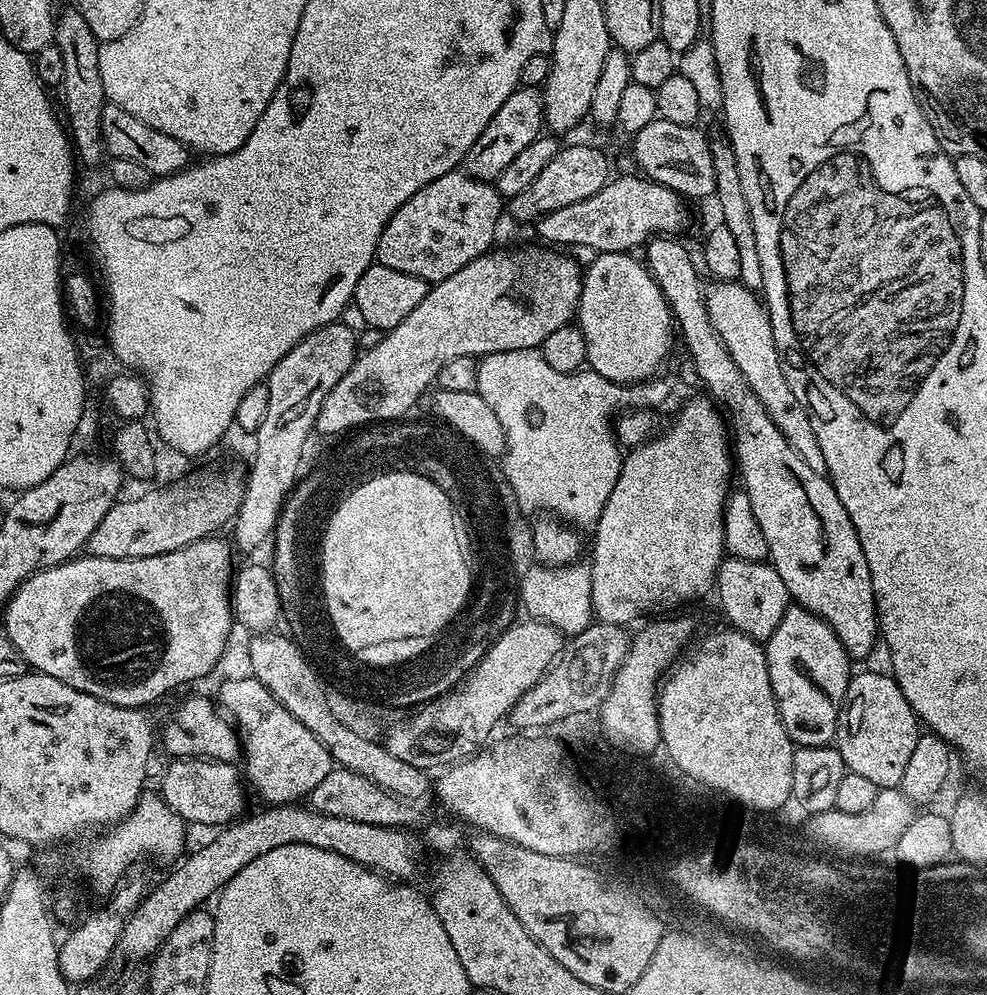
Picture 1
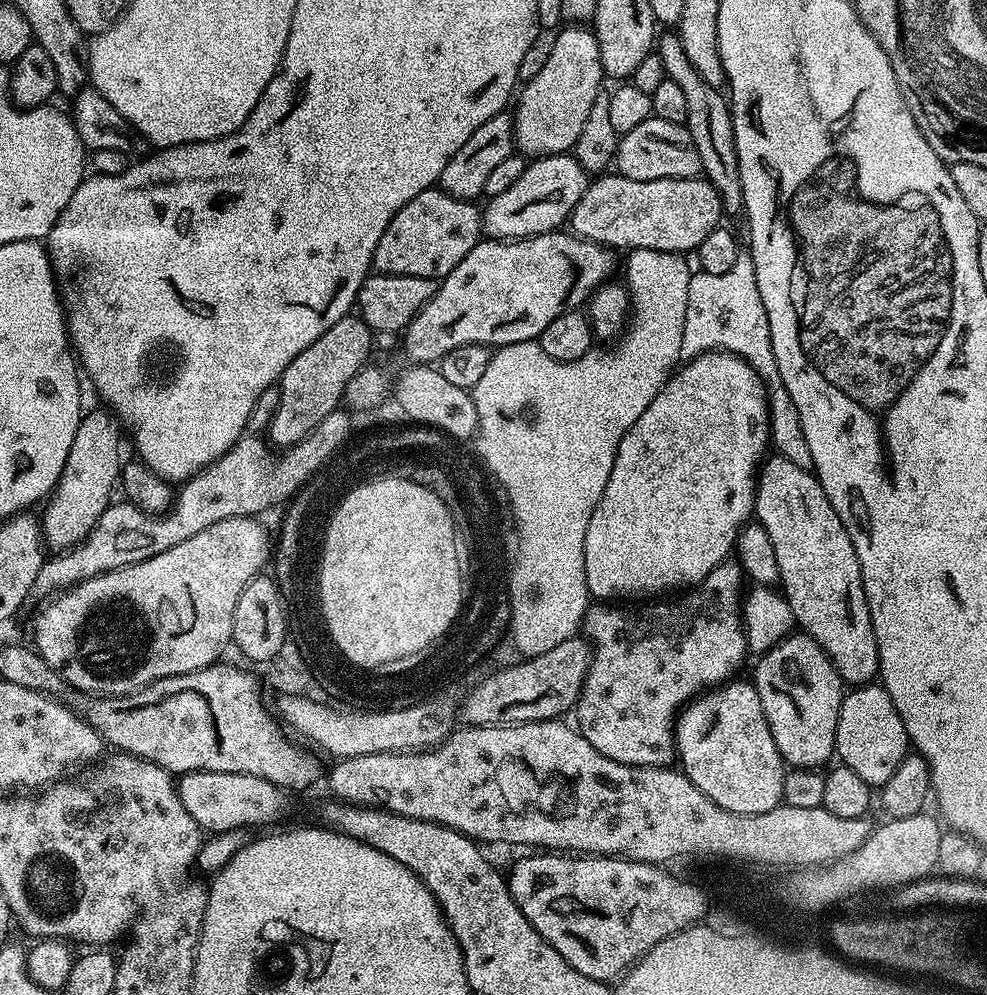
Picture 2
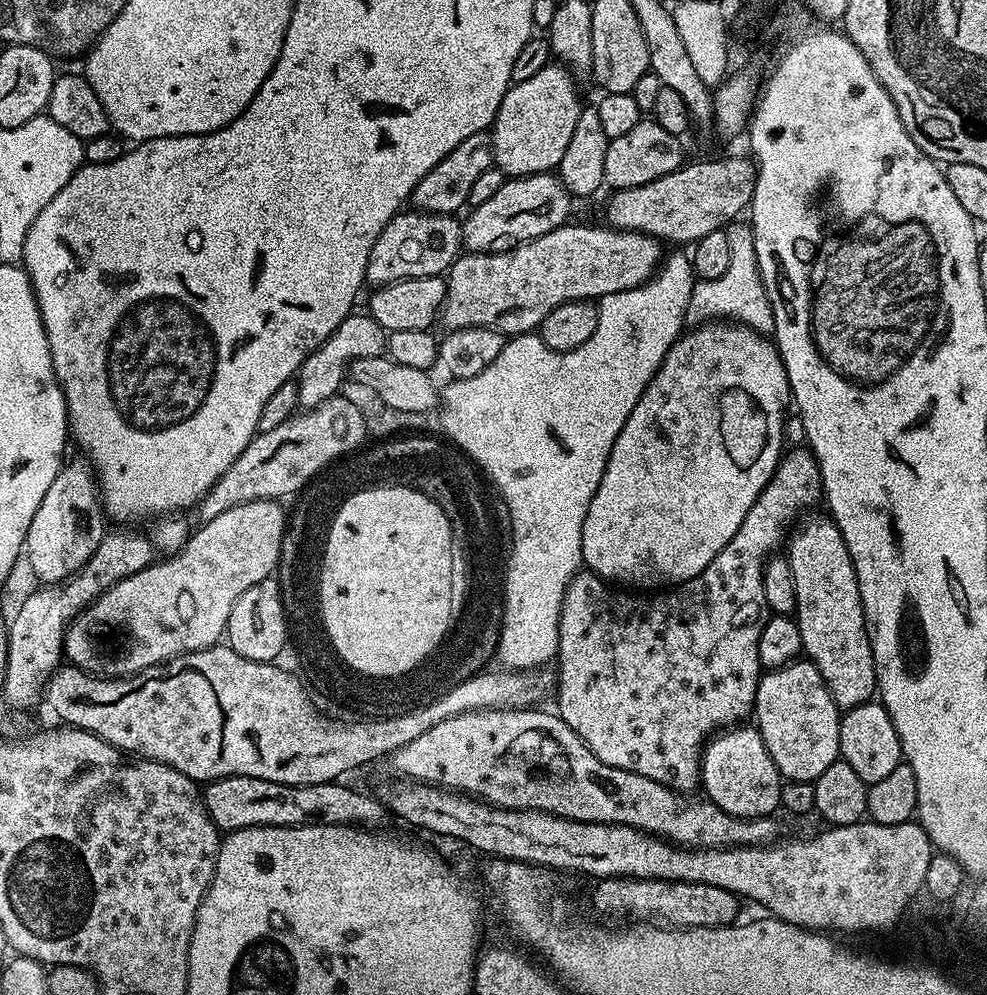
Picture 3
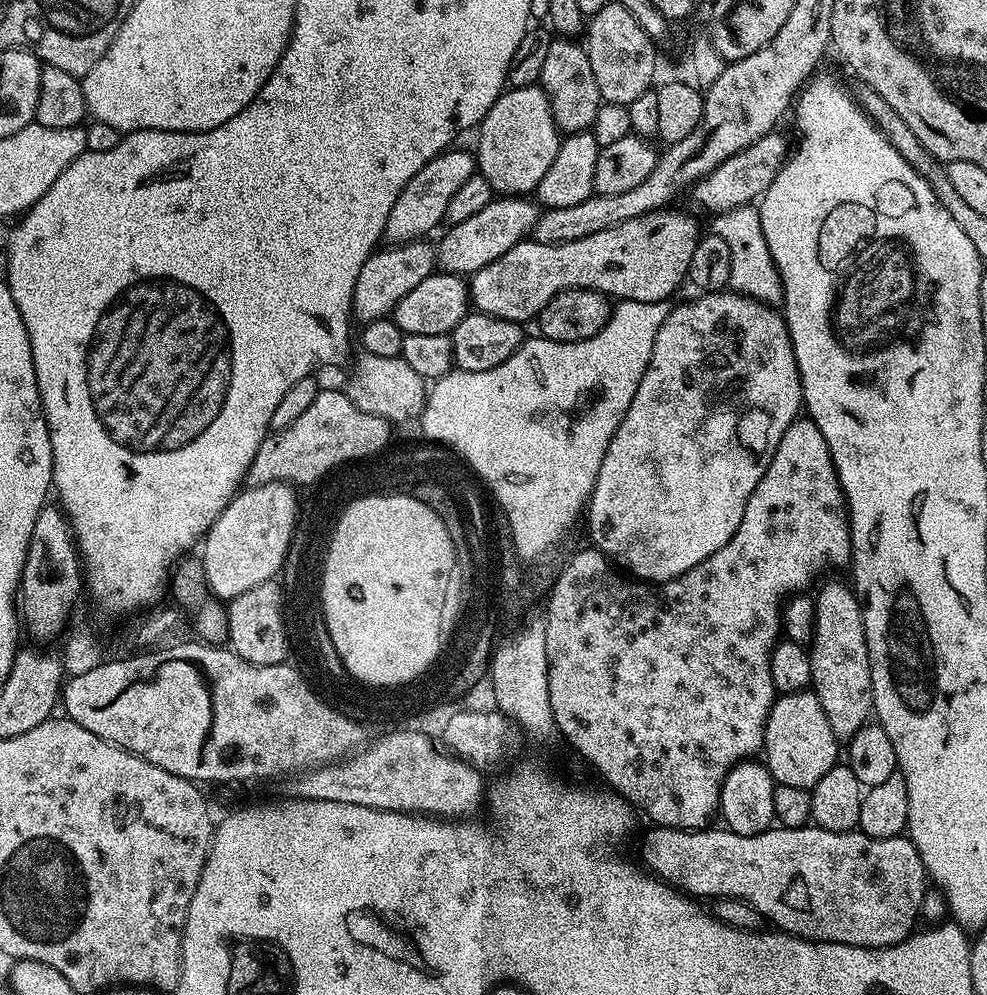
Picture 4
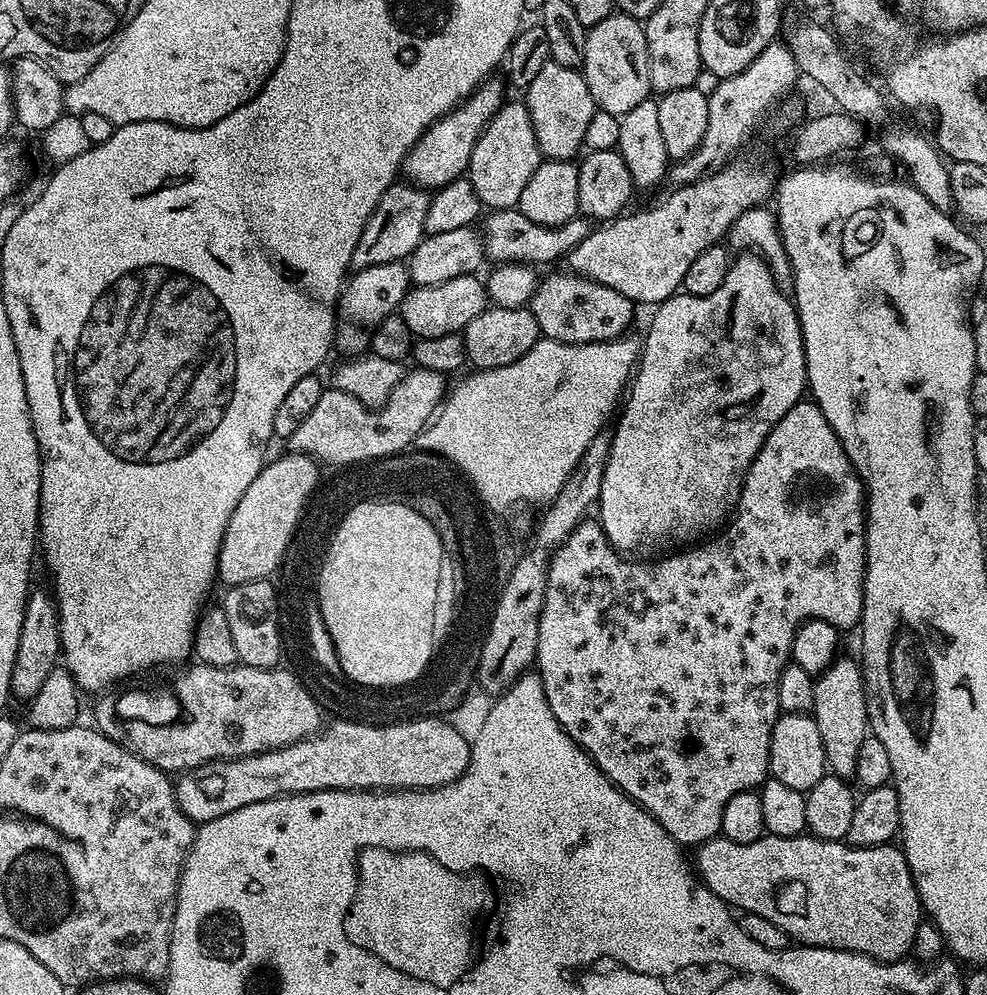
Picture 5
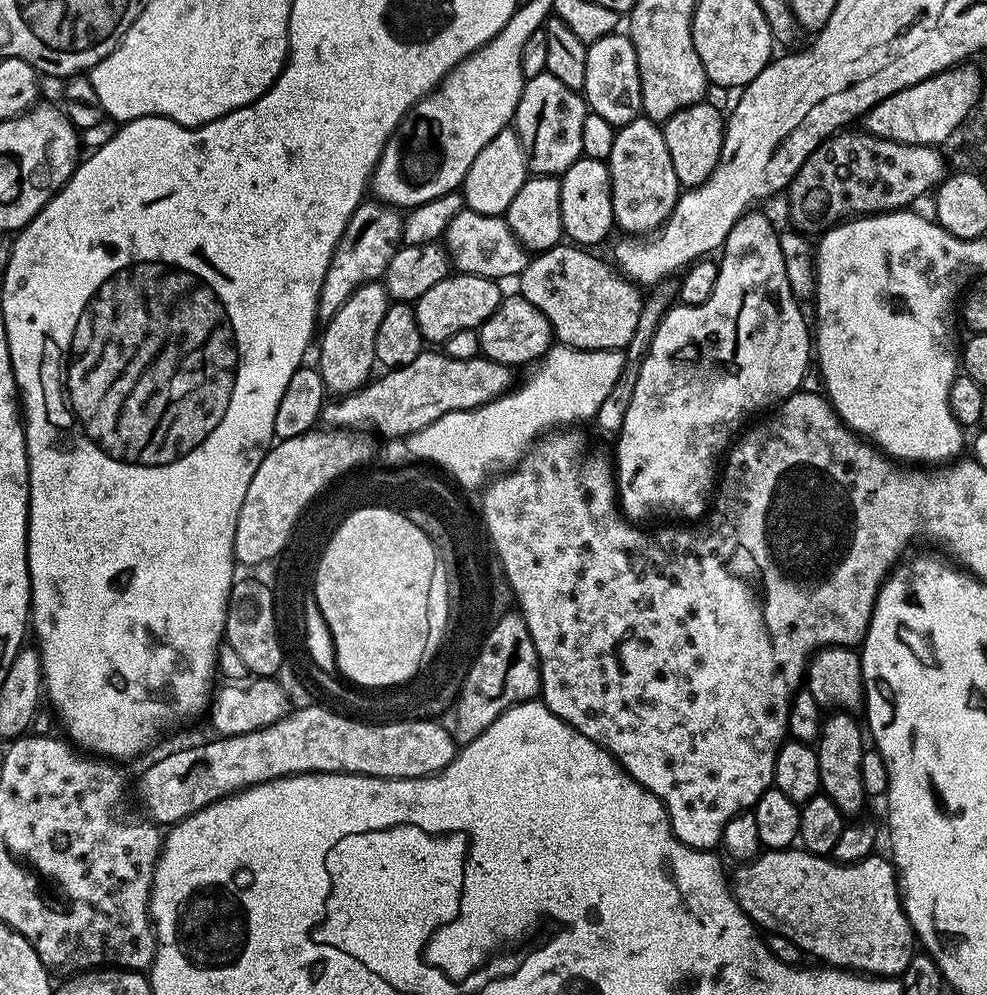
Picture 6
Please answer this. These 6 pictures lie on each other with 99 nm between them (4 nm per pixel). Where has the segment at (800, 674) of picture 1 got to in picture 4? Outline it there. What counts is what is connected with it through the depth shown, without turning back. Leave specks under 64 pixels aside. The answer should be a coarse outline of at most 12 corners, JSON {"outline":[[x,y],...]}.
{"outline":[[815,692],[772,701],[763,763],[809,790],[838,763]]}

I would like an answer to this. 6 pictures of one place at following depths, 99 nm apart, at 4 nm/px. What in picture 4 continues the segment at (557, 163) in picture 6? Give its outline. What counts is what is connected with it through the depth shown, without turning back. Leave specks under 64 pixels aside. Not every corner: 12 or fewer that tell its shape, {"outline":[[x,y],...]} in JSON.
{"outline":[[553,39],[539,78],[564,134],[602,102],[588,49]]}

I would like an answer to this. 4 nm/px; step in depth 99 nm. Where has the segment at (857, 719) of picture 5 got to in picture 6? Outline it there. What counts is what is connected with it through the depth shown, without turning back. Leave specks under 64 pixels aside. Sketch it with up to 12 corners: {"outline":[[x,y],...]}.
{"outline":[[848,710],[825,715],[815,745],[823,795],[862,811],[866,736]]}

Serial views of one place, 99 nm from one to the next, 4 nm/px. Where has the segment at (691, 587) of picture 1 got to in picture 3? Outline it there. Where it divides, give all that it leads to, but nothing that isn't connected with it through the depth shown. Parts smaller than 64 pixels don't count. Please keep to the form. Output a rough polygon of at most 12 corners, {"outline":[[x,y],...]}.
{"outline":[[704,322],[610,450],[583,567],[668,590],[786,448],[775,343]]}

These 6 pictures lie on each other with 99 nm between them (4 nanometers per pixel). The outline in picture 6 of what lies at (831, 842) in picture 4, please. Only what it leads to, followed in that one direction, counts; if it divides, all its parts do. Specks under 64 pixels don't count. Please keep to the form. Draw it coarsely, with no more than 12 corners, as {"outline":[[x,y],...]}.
{"outline":[[803,847],[731,873],[757,929],[819,963],[903,977],[896,870]]}

